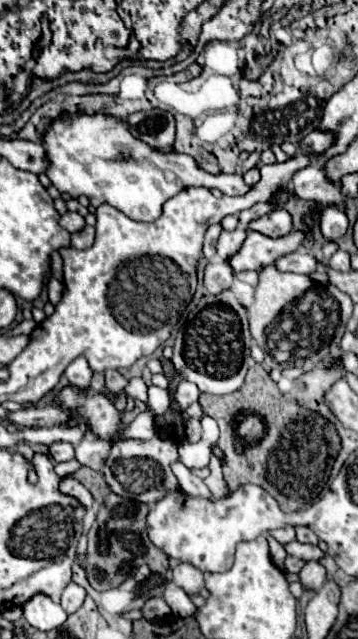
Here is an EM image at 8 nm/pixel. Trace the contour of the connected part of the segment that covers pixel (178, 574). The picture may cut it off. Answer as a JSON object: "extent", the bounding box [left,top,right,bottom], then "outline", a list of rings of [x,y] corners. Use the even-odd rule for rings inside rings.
{"extent":[173,563,205,595],"outline":[[[179,563],[173,569],[173,583],[177,587],[181,587],[187,595],[197,595],[205,585],[203,573],[199,569],[195,569],[193,565],[187,565],[187,563]]]}

